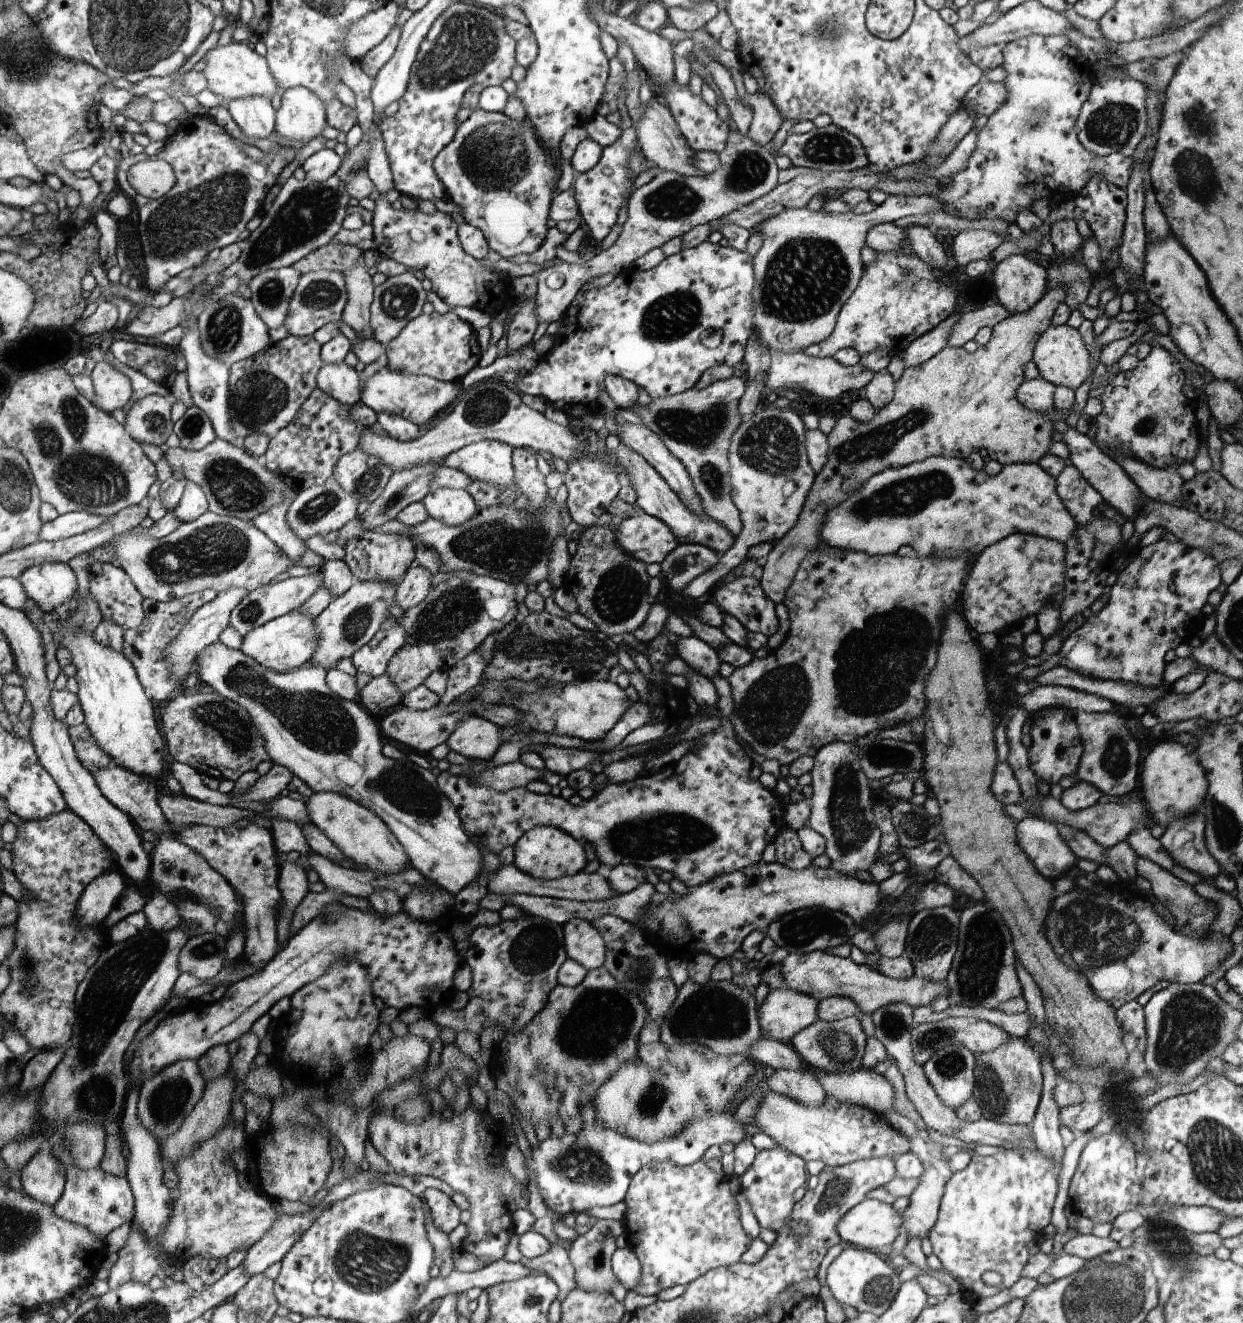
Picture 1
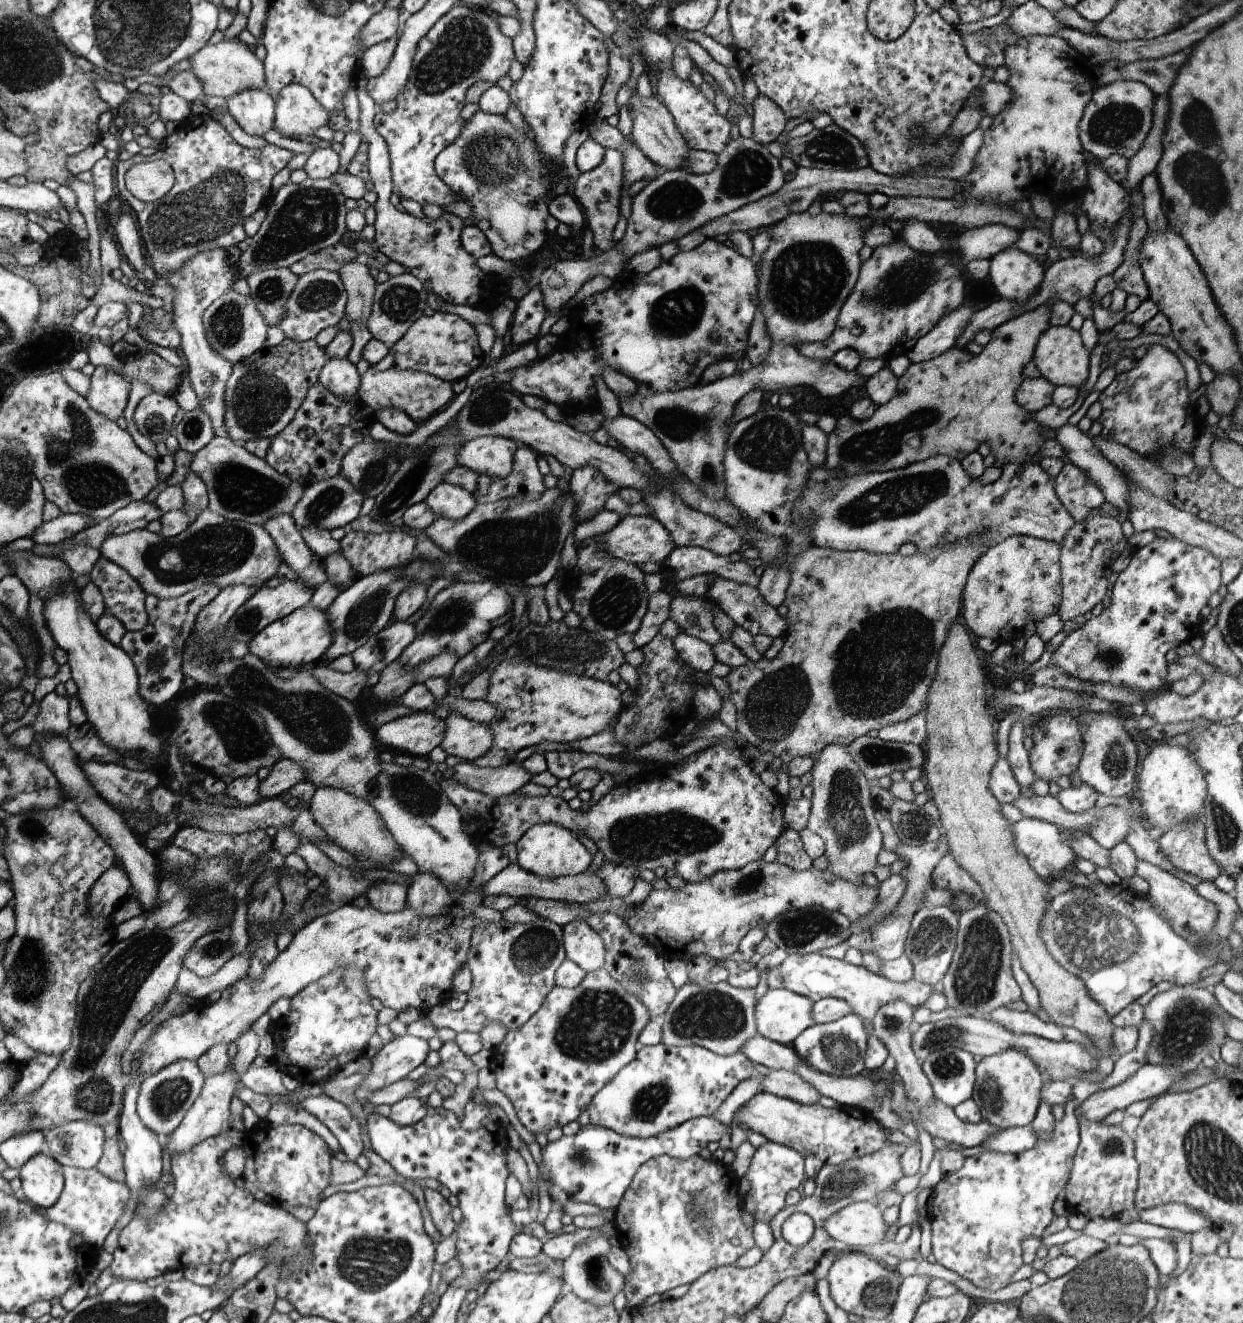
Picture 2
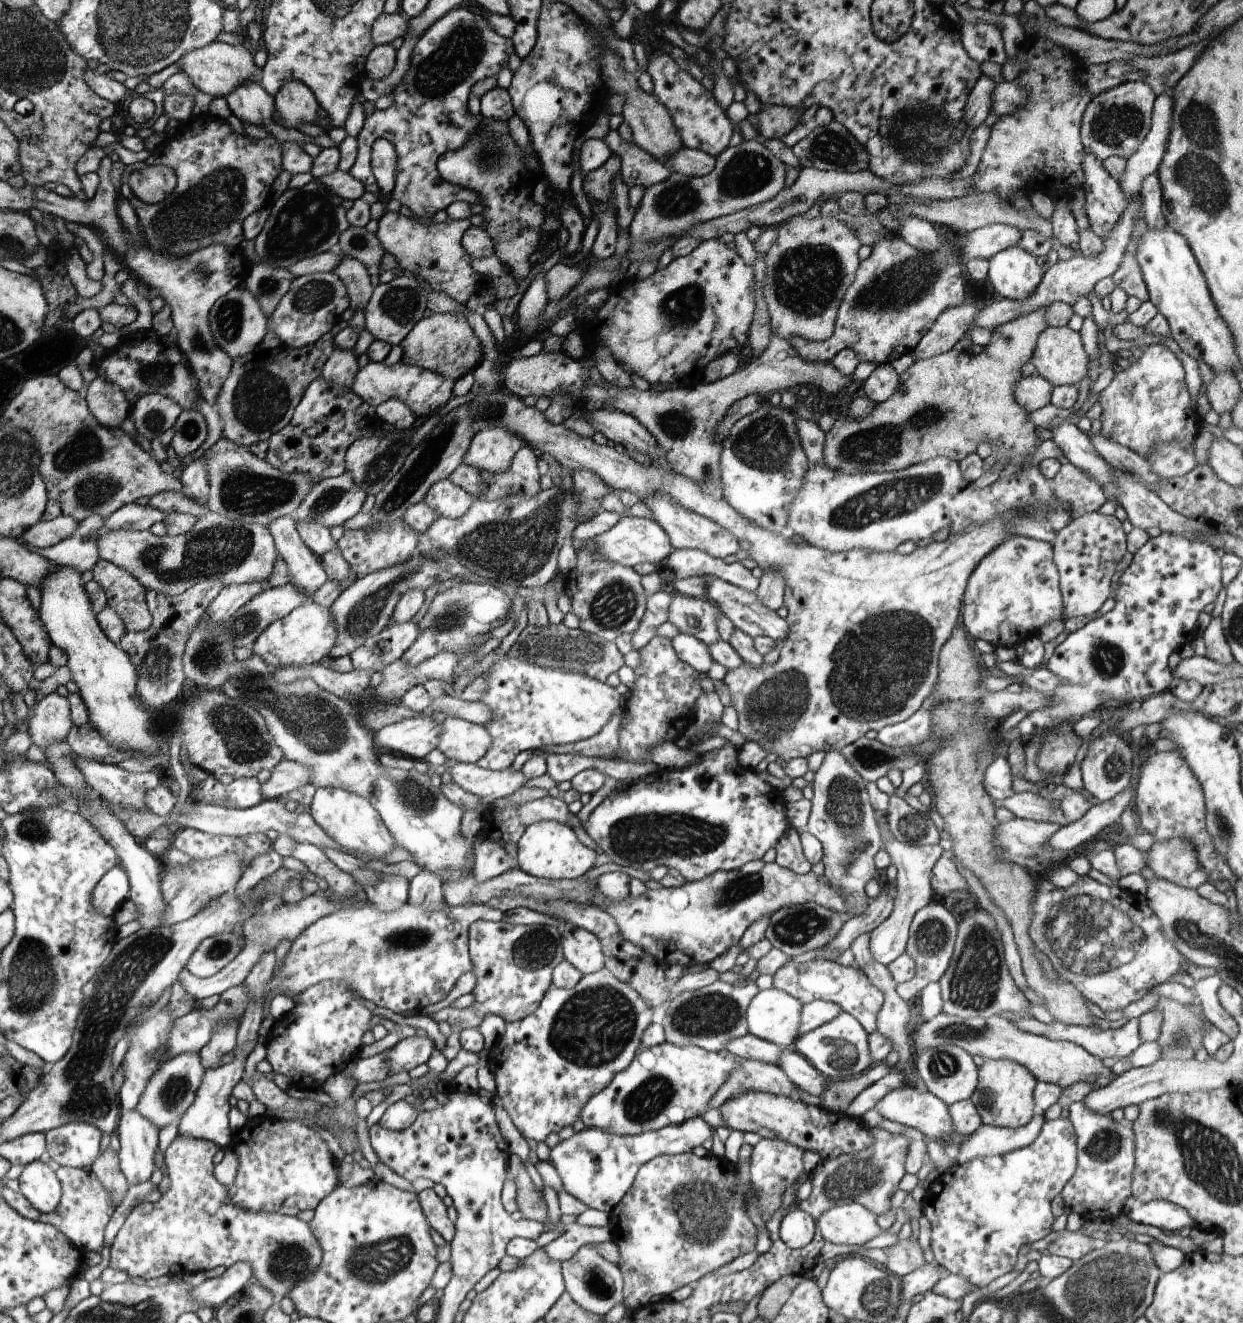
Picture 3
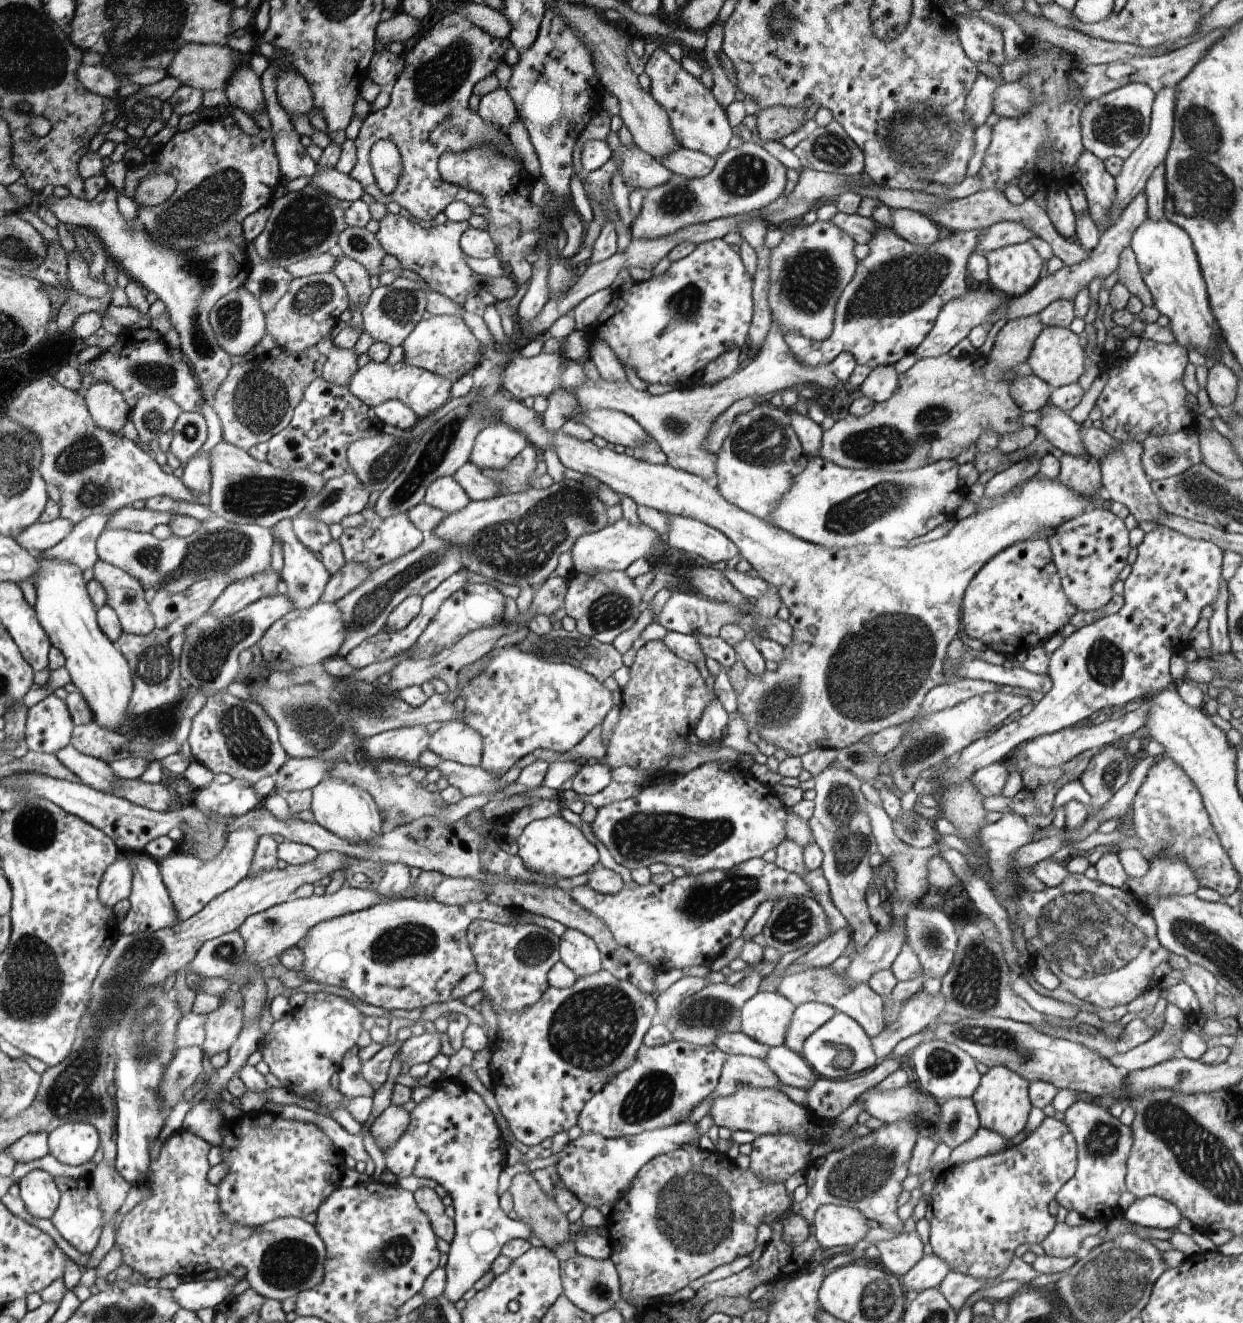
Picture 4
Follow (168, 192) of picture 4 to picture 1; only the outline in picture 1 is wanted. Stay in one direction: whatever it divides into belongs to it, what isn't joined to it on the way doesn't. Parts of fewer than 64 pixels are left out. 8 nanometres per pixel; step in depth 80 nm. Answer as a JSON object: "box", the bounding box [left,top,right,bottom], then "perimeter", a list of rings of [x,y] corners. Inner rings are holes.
{"box":[128,158,176,199],"perimeter":[[[150,158],[132,163],[128,170],[128,182],[138,194],[149,199],[157,199],[172,190],[176,177],[170,163]]]}

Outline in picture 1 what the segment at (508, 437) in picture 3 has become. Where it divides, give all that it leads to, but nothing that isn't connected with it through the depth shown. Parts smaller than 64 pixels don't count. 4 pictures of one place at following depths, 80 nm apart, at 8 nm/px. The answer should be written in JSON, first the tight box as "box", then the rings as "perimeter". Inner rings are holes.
{"box":[444,439,514,489],"perimeter":[[[484,439],[460,447],[444,458],[446,467],[465,472],[473,481],[484,480],[500,489],[514,486],[513,446]]]}

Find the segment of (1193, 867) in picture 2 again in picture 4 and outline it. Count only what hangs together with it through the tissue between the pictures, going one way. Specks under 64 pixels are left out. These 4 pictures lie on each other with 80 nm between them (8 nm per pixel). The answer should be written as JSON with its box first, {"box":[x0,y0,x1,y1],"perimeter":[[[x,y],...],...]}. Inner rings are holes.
{"box":[1126,857,1199,896],"perimeter":[[[1154,857],[1148,872],[1139,879],[1128,878],[1126,888],[1137,896],[1148,893],[1159,895],[1187,895],[1199,889],[1199,882],[1188,863],[1174,857]]]}

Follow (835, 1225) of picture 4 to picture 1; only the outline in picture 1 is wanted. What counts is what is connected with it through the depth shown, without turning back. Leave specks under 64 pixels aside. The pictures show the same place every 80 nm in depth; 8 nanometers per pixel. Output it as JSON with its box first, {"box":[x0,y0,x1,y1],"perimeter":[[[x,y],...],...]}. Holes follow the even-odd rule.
{"box":[837,1198,902,1251],"perimeter":[[[865,1198],[840,1219],[837,1231],[846,1245],[873,1251],[898,1238],[902,1217],[892,1203]]]}

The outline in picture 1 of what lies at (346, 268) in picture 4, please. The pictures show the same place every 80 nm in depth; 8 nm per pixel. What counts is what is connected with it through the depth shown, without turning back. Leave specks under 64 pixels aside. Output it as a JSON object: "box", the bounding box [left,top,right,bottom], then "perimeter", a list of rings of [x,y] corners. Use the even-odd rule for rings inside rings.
{"box":[343,264,375,339],"perimeter":[[[361,264],[343,272],[348,287],[349,301],[344,309],[343,319],[351,326],[361,339],[372,339],[373,330],[370,324],[371,304],[375,286],[368,268]]]}

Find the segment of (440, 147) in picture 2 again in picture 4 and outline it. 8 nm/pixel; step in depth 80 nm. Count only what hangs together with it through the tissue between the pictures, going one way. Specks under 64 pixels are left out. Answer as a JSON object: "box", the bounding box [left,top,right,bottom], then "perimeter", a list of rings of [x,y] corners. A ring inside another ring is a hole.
{"box":[348,8,511,224],"perimeter":[[[452,8],[451,13],[438,20],[428,31],[423,31],[419,35],[417,44],[403,57],[404,68],[397,76],[397,80],[389,87],[391,99],[388,106],[371,112],[363,120],[358,136],[354,140],[357,148],[357,161],[352,170],[348,172],[349,175],[364,187],[365,192],[370,194],[373,200],[385,205],[389,202],[397,202],[402,211],[411,219],[425,224],[429,224],[434,218],[440,218],[440,214],[444,214],[444,209],[454,200],[467,202],[471,207],[484,204],[485,197],[479,192],[448,183],[442,178],[438,167],[439,158],[448,151],[459,153],[484,145],[500,145],[501,148],[506,148],[509,142],[507,131],[500,130],[480,118],[476,111],[468,107],[468,99],[472,96],[476,83],[494,73],[496,66],[503,62],[504,54],[511,47],[509,37],[499,39],[488,34],[488,31],[476,26],[471,19],[461,15],[458,8]],[[380,140],[394,143],[398,147],[403,162],[403,173],[396,190],[389,195],[385,195],[376,188],[369,161],[370,149]]]}

